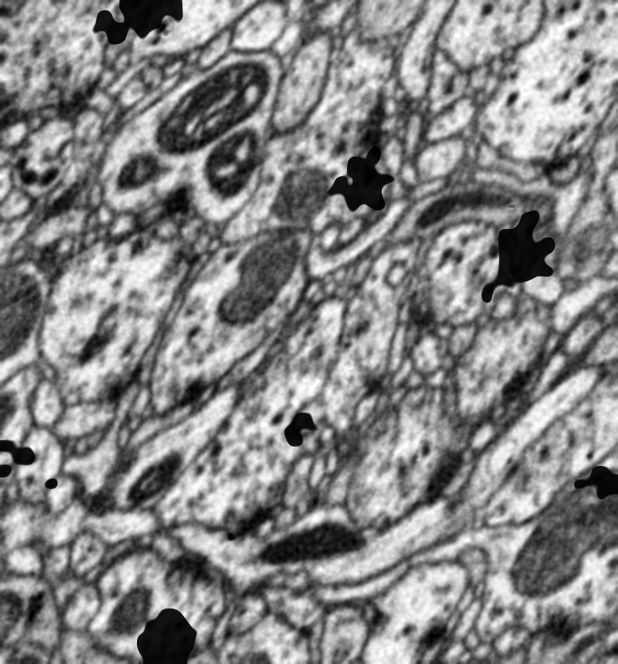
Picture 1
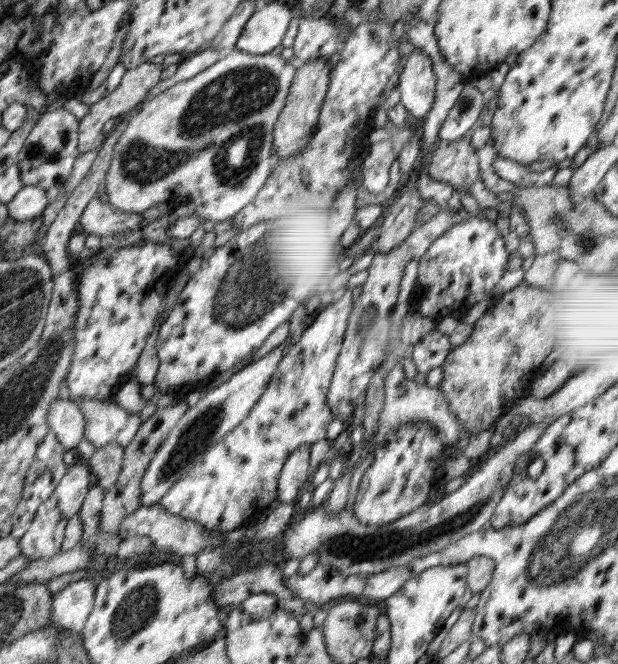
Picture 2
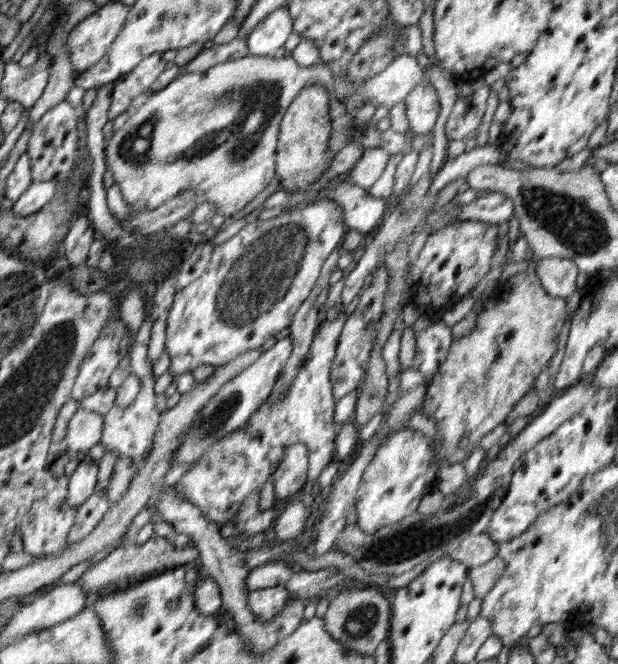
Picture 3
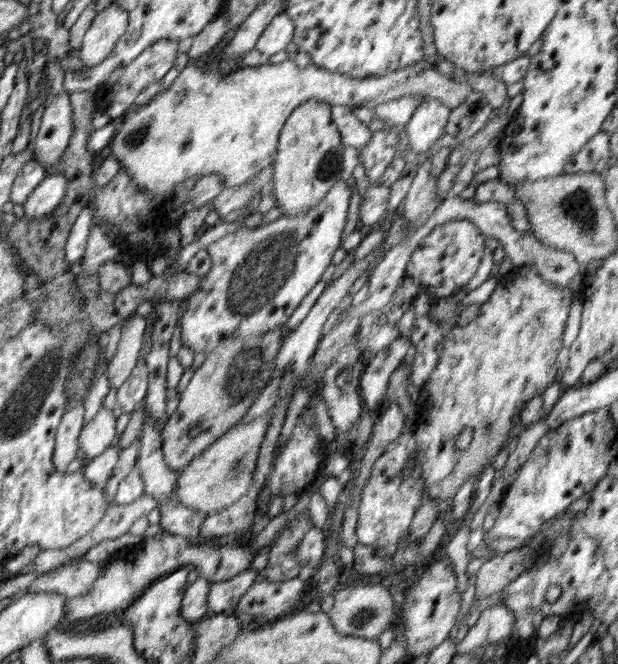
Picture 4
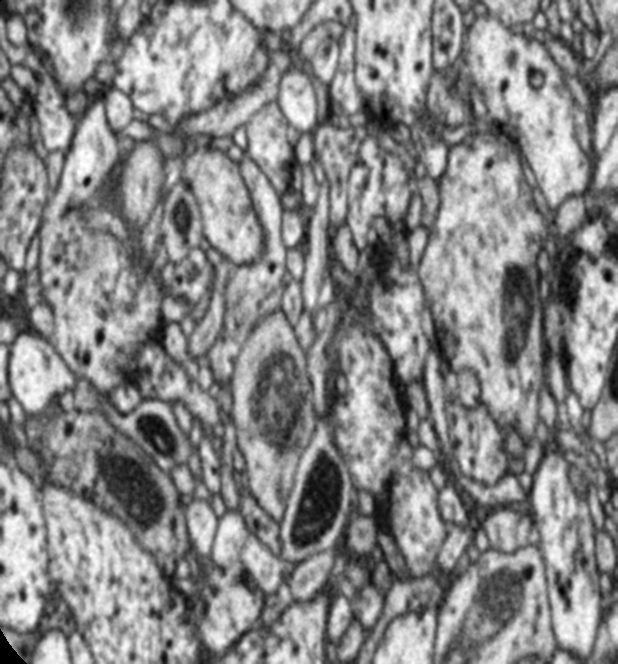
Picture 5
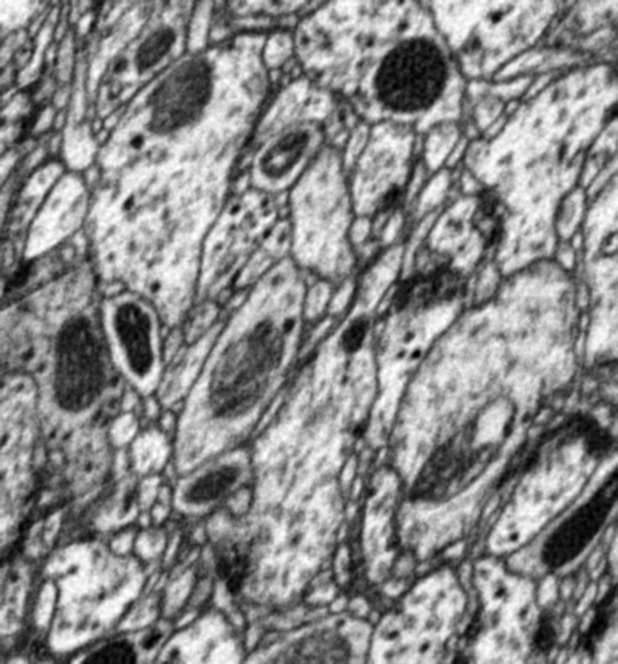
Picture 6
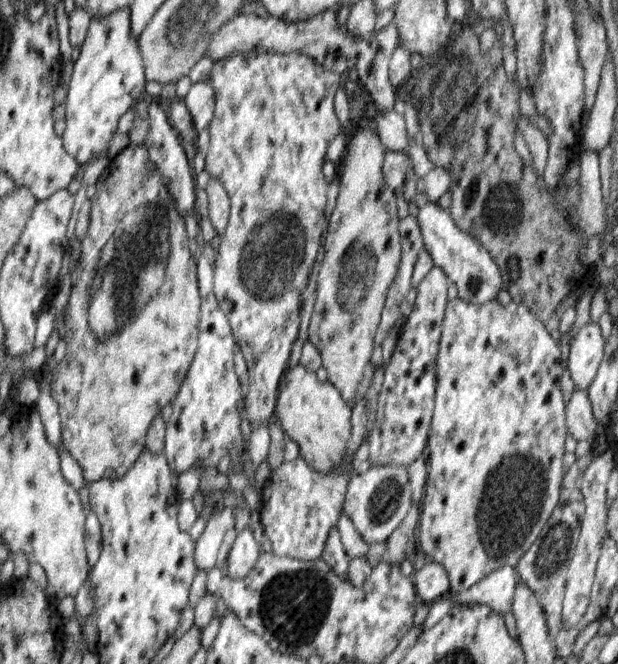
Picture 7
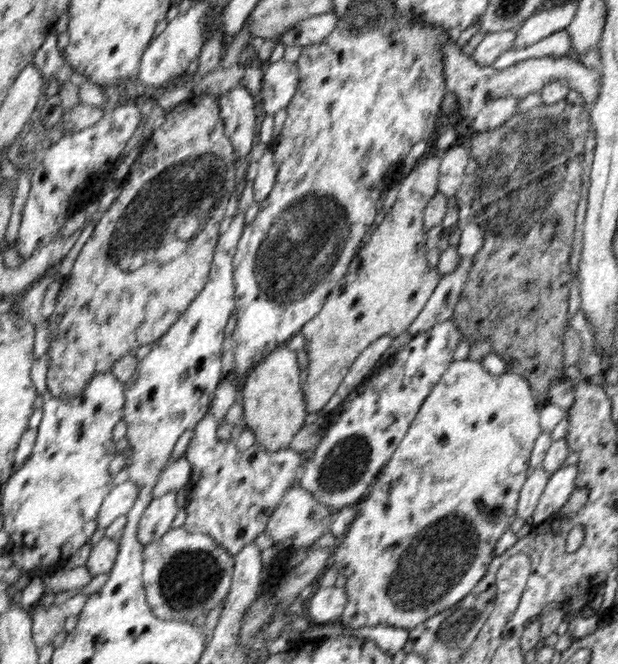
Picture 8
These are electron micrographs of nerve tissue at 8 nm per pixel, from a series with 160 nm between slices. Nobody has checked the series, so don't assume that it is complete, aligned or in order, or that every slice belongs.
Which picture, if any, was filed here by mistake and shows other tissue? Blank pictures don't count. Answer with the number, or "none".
none

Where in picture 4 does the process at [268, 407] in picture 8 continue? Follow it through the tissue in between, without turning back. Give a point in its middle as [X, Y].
[309, 157]

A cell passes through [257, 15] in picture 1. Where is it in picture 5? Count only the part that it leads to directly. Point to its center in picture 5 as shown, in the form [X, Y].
[119, 109]

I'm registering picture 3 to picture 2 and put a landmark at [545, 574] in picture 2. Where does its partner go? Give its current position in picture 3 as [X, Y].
[545, 574]

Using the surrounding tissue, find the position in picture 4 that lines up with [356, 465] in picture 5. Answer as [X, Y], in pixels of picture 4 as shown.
[272, 468]

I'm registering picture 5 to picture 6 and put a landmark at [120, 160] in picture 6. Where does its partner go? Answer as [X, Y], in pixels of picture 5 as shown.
[56, 297]

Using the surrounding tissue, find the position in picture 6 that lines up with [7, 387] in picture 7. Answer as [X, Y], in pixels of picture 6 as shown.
[611, 384]

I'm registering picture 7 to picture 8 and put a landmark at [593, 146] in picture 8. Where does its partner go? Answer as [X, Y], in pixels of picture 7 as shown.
[506, 56]

